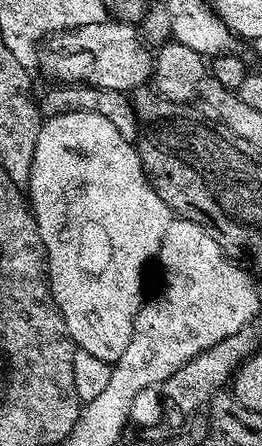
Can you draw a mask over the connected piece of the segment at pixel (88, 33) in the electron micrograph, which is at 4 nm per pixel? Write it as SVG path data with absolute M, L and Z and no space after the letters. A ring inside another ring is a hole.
M109 18L97 24L84 24L80 28L69 28L66 32L53 35L51 40L52 53L48 56L48 64L60 79L57 81L83 82L85 85L131 94L137 88L145 87L153 79L154 56L135 24L122 24Z

